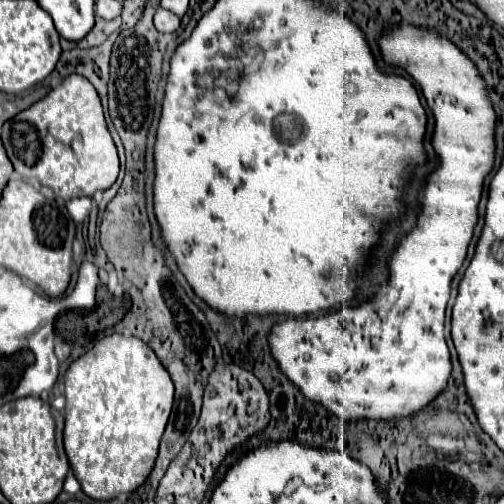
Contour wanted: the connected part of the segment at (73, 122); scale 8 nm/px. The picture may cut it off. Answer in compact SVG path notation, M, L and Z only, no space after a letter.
M82 75L66 77L62 85L52 89L44 99L6 121L2 141L20 175L36 177L64 201L110 189L120 171L118 151L106 127L100 97Z

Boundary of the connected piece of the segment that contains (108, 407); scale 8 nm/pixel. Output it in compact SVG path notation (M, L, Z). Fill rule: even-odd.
M108 335L92 351L78 357L64 375L66 385L66 427L64 427L64 447L70 467L82 485L82 491L96 501L110 501L120 493L136 491L150 475L154 461L158 457L160 437L168 423L174 383L156 357L156 353L138 337Z

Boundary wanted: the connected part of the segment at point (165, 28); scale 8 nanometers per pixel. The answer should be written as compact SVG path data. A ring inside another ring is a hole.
M158 9L156 15L154 15L154 25L156 29L160 29L162 33L174 33L178 27L180 27L180 17L174 15L172 11L168 9Z

